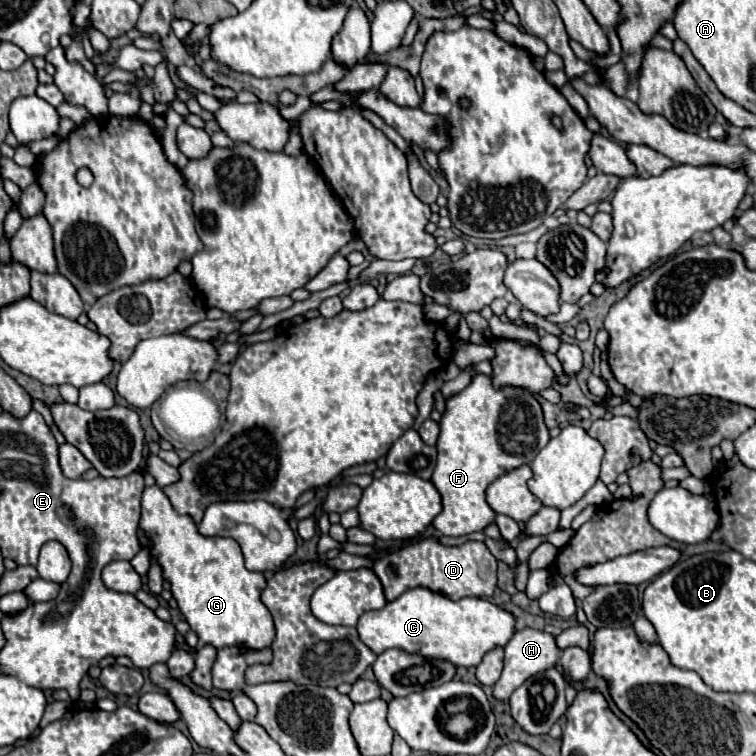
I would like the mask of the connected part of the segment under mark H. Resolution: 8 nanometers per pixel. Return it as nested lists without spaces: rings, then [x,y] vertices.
[[[524,628],[512,636],[512,640],[506,644],[506,658],[504,658],[504,670],[500,680],[494,684],[494,698],[496,700],[508,700],[510,694],[522,686],[528,678],[546,672],[558,664],[560,658],[560,648],[556,644],[556,638],[544,630],[534,630],[534,628]]]

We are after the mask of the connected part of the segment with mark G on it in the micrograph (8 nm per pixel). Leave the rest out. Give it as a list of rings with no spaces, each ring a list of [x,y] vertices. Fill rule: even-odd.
[[[160,486],[144,490],[138,528],[146,534],[150,556],[162,568],[162,578],[170,584],[180,612],[198,634],[198,646],[212,644],[214,648],[224,648],[240,644],[244,648],[260,650],[272,644],[272,616],[260,600],[266,578],[262,572],[252,572],[244,566],[244,556],[236,540],[202,536],[192,516],[176,512]]]

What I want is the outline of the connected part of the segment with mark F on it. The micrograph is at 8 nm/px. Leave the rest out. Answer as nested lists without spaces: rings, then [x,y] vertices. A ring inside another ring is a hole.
[[[474,376],[468,388],[446,402],[446,414],[440,422],[438,462],[432,484],[442,494],[442,512],[434,518],[434,528],[454,538],[484,532],[496,520],[496,512],[486,502],[488,484],[530,464],[548,440],[542,408],[534,394],[522,388],[494,390],[488,376]]]

